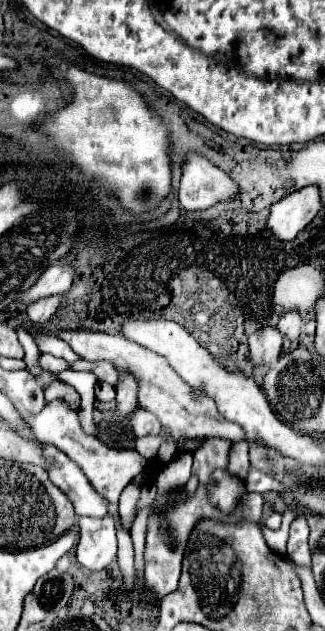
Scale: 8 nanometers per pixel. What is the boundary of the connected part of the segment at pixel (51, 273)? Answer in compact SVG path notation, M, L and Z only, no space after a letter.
M68 261L64 263L54 263L50 265L50 269L46 269L46 273L42 273L42 277L26 291L30 301L36 301L40 297L48 297L48 295L56 295L56 293L66 293L72 287L72 281L76 277L76 267Z

